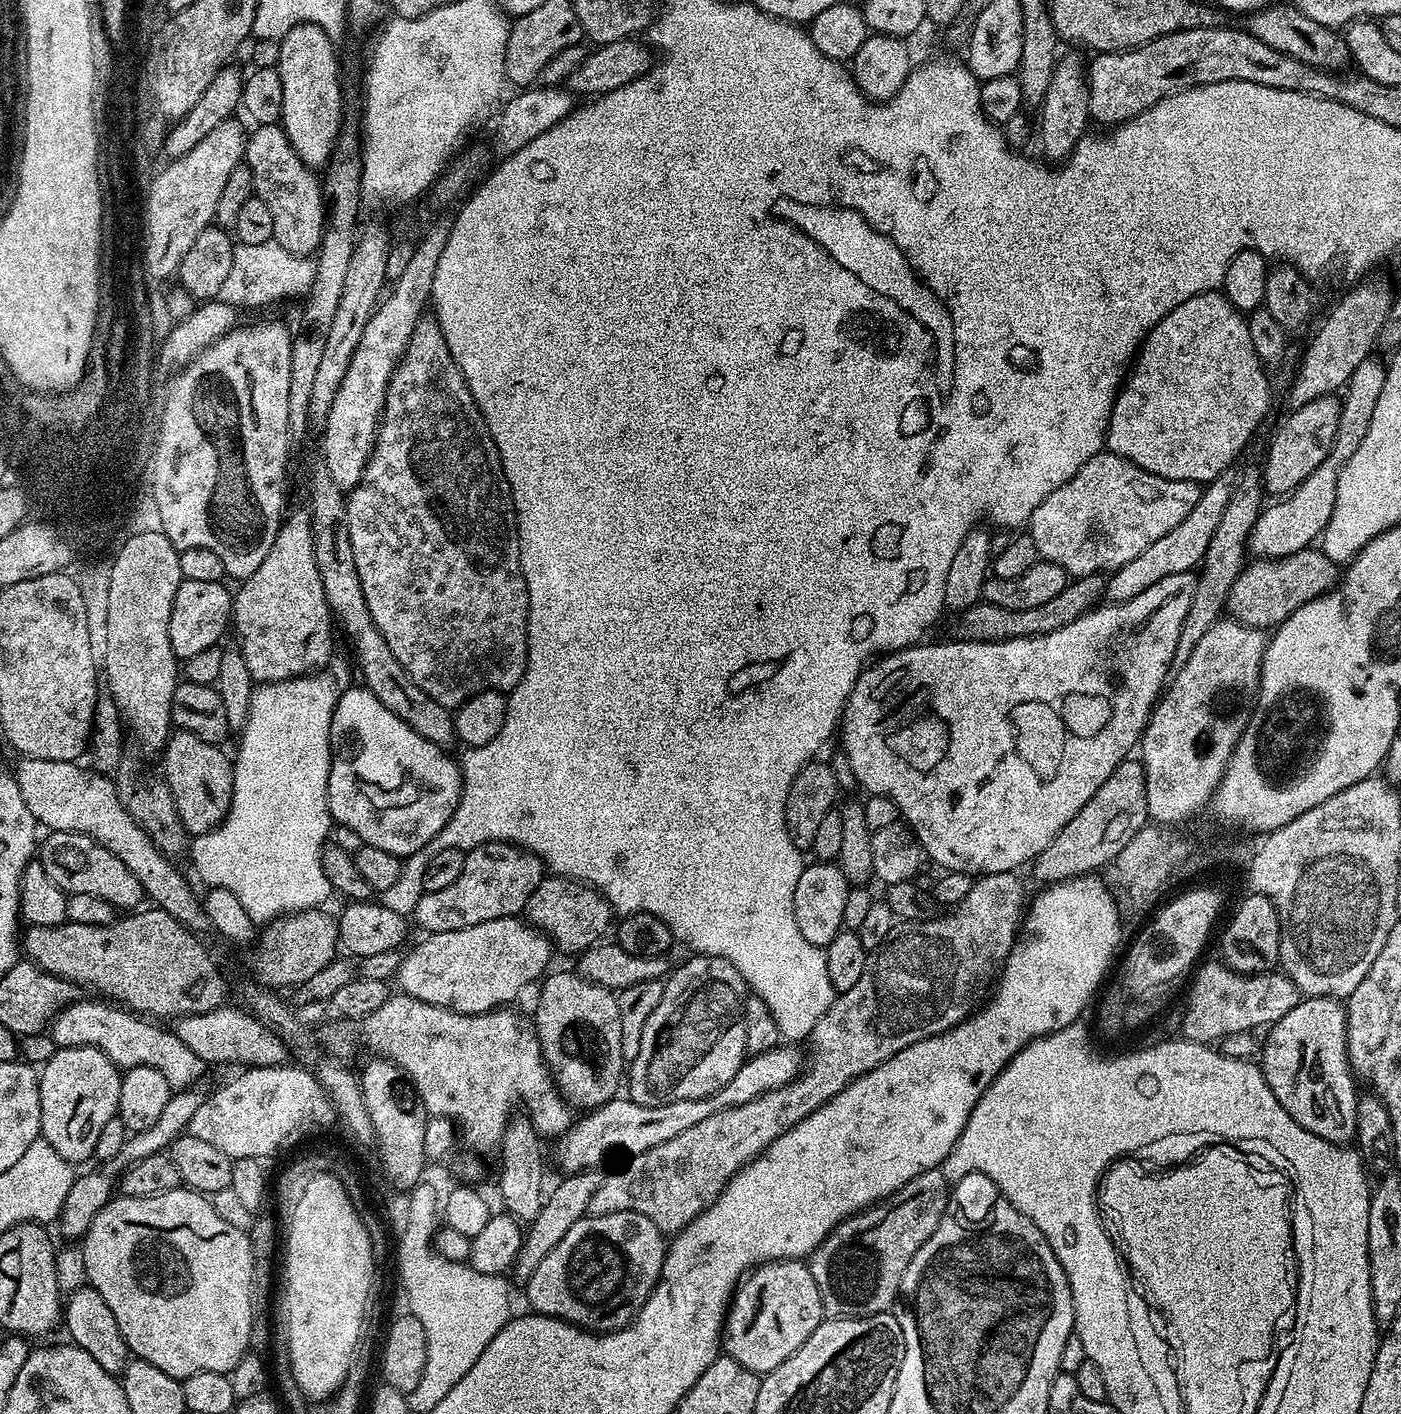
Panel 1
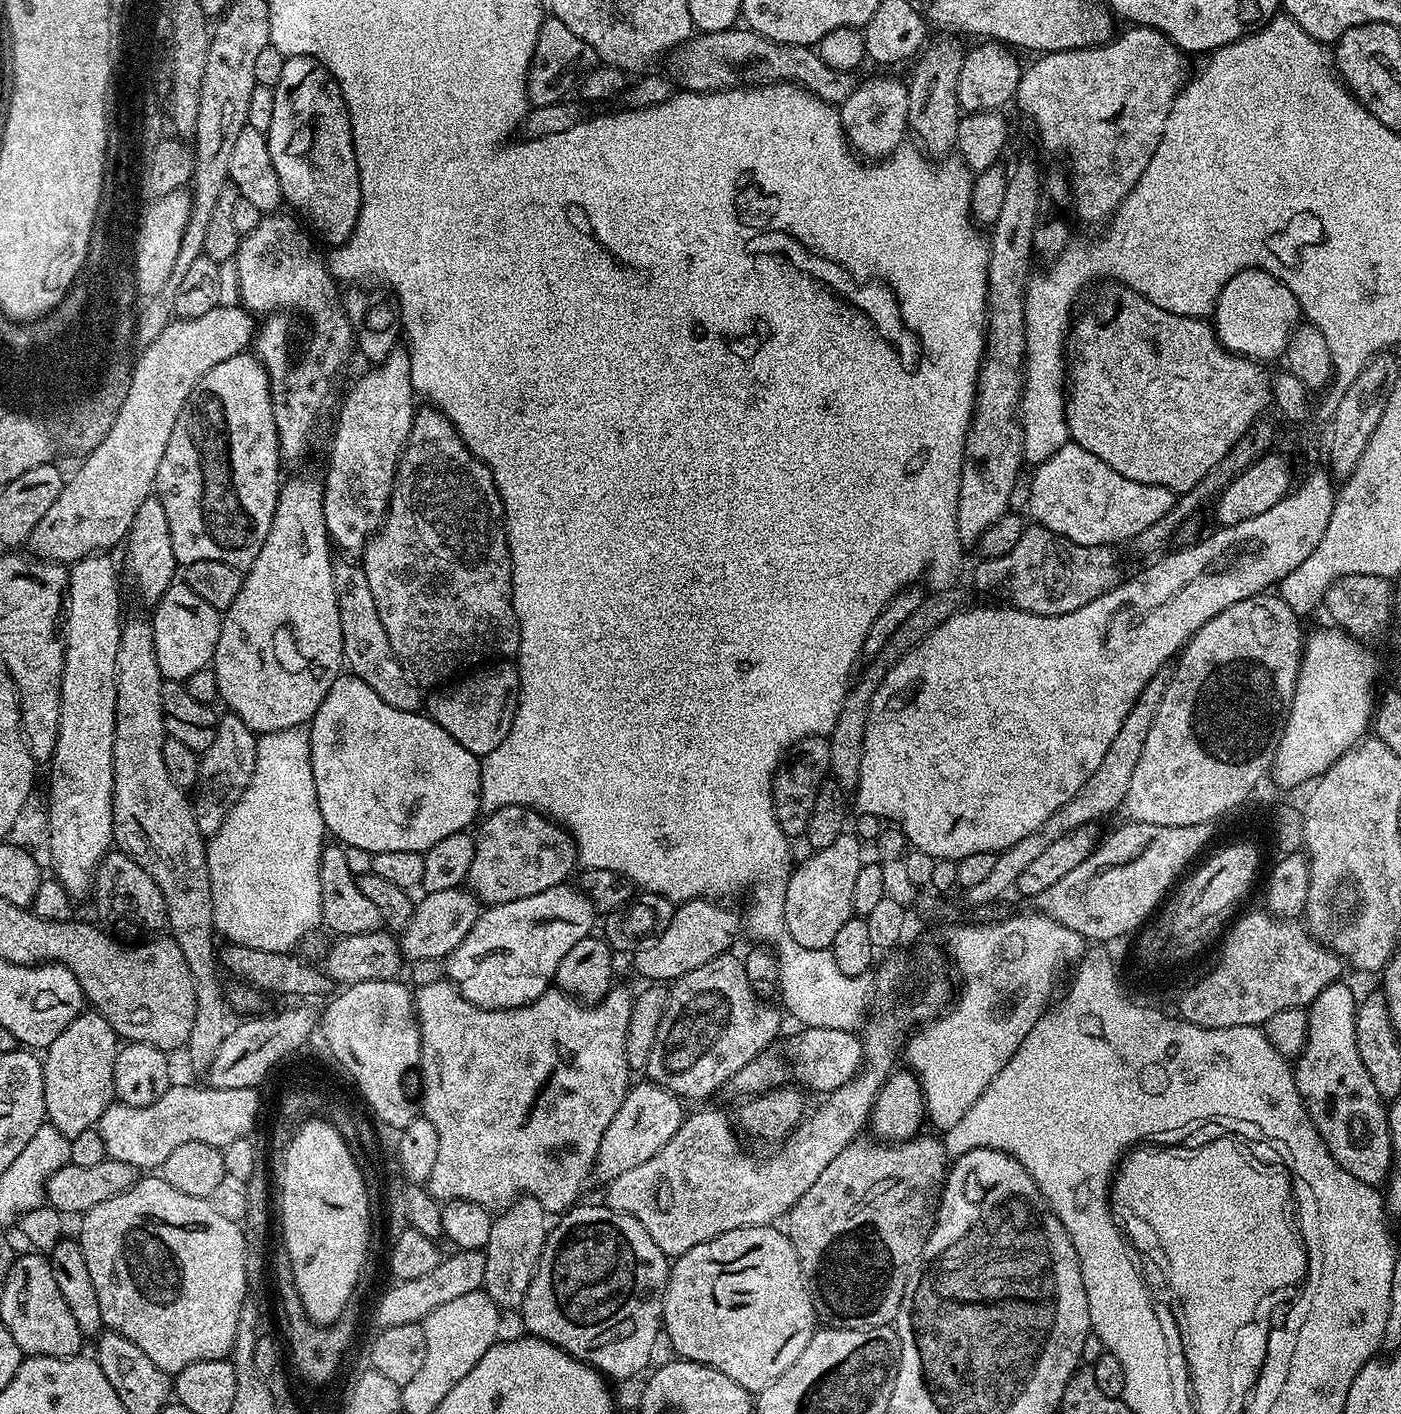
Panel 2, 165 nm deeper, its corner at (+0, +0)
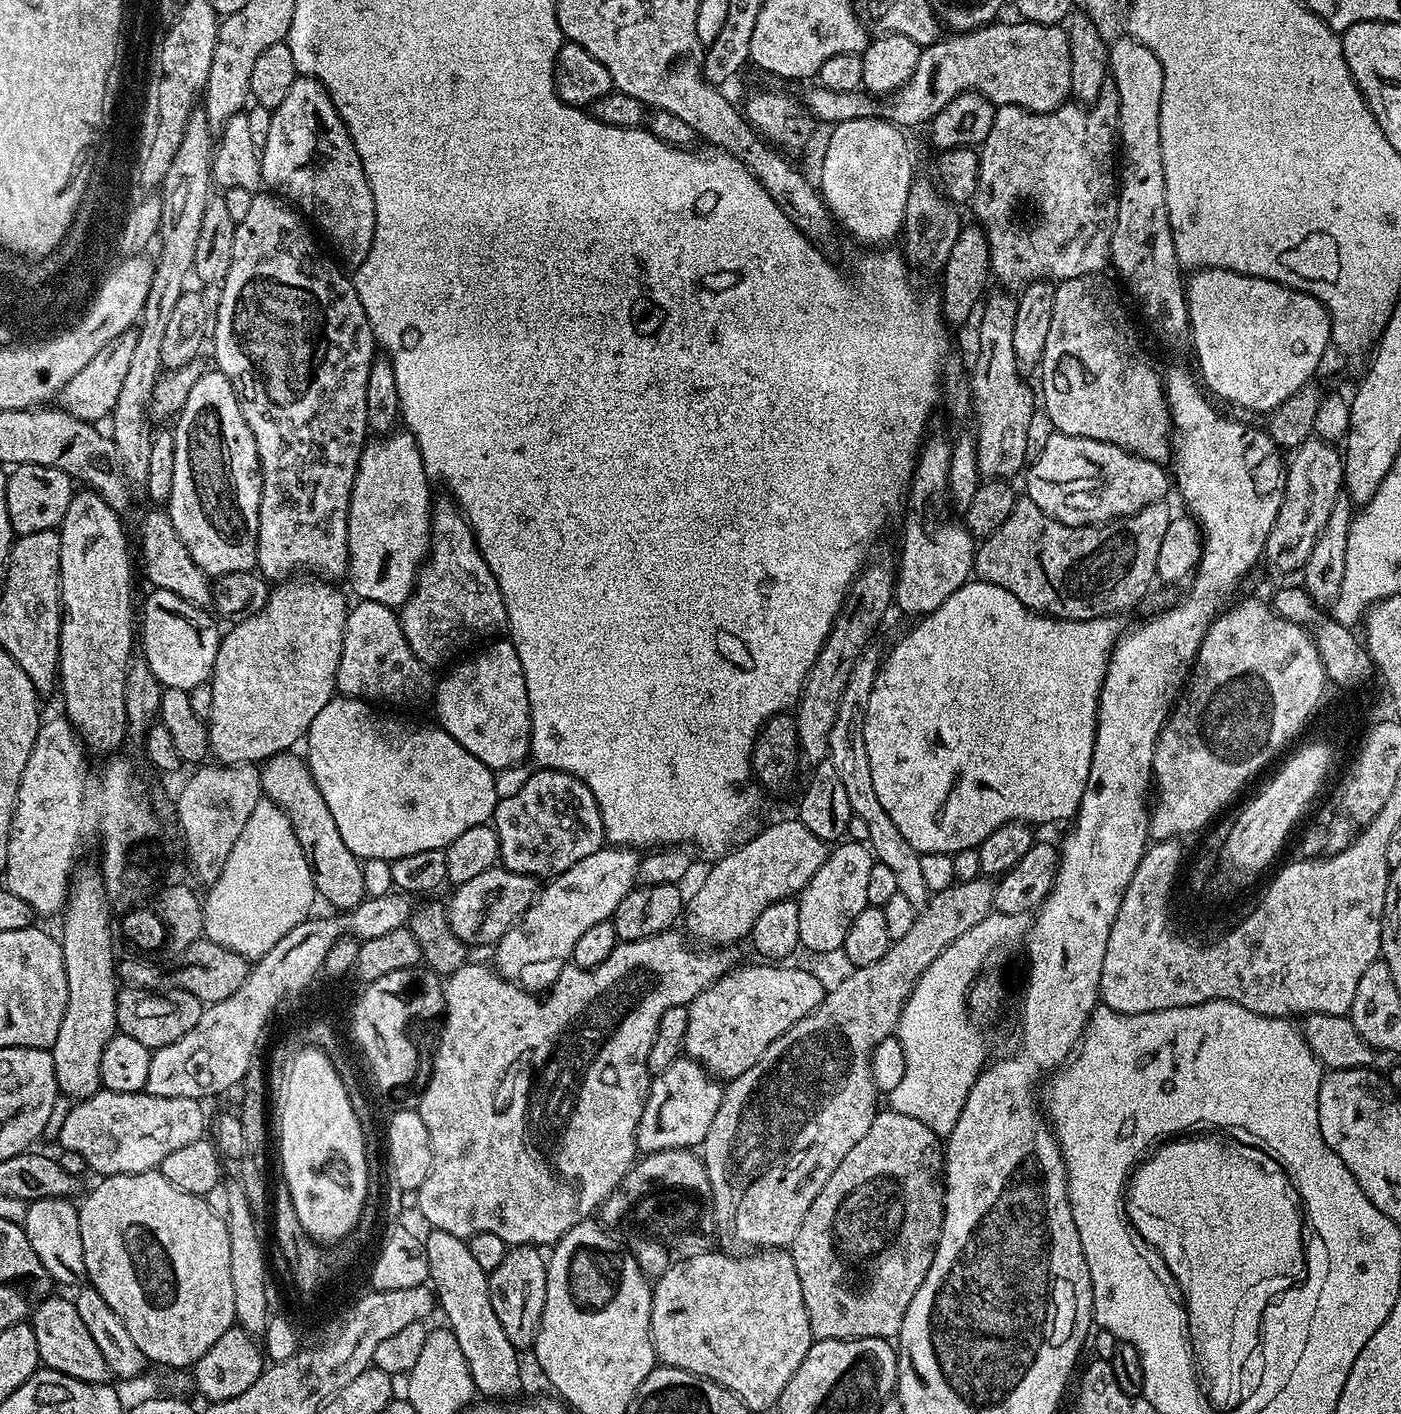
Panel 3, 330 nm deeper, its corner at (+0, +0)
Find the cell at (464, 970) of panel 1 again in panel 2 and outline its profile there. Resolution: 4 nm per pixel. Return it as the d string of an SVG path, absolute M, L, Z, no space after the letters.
M565 882L542 894L530 894L530 898L518 898L515 902L494 904L485 907L478 922L462 938L462 942L448 957L447 979L456 985L456 989L474 1006L479 1008L520 1008L524 1004L533 1004L539 996L549 991L556 979L558 962L566 958L566 953L577 942L582 942L592 931L592 923L598 920L598 913L591 900L579 887Z

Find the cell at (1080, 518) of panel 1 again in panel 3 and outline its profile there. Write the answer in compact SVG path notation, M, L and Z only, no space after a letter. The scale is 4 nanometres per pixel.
M1058 431L1050 438L1050 442L1046 442L1042 454L1038 454L1038 458L1027 465L1027 472L1026 495L1035 502L1038 510L1066 526L1075 528L1084 528L1087 524L1106 524L1120 516L1132 516L1146 506L1164 500L1168 488L1170 492L1170 476L1163 463L1136 456L1110 442L1078 438Z

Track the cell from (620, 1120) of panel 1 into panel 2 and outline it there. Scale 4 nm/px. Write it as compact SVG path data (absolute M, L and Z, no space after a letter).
M805 1027L799 1031L797 1036L789 1040L781 1039L775 1046L759 1052L750 1062L746 1062L746 1066L742 1066L742 1070L738 1070L738 1074L728 1080L727 1091L742 1096L740 1098L751 1098L774 1088L791 1085L792 1079L796 1079L795 1083L805 1089L814 1088L819 1094L827 1094L846 1086L846 1082L856 1077L864 1063L864 1045L855 1031Z

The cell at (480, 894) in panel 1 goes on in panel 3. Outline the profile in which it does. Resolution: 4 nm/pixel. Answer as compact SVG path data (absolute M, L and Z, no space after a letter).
M540 768L531 773L518 794L497 799L490 823L498 834L499 863L503 867L533 878L551 878L605 847L604 823L598 806L594 802L588 804L587 828L576 813L576 800L572 797L575 788L578 788L578 781L569 772Z

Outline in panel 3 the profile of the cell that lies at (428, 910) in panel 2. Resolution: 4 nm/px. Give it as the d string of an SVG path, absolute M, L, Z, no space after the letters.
M497 866L470 878L470 882L455 885L451 891L452 897L446 900L450 930L454 930L454 934L458 934L460 941L466 945L492 946L530 907L532 899L536 897L538 884L531 876Z

